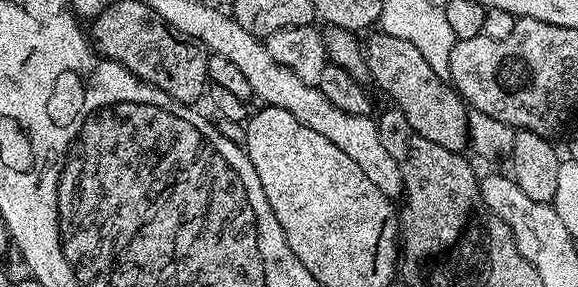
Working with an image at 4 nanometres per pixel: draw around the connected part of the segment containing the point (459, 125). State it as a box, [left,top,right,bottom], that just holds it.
[363,31,469,153]

